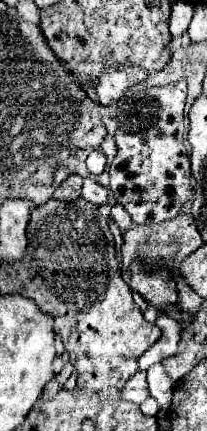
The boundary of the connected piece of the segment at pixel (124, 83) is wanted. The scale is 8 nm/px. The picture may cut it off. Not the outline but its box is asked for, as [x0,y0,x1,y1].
[97,67,149,105]

